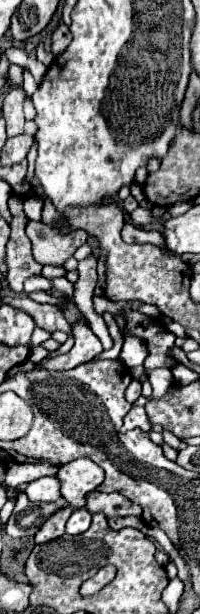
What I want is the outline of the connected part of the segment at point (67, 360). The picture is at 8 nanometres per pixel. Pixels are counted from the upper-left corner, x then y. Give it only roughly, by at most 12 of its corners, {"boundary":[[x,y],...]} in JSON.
{"boundary":[[87,319],[73,327],[75,345],[69,353],[43,363],[45,369],[65,371],[101,353],[101,341]]}

